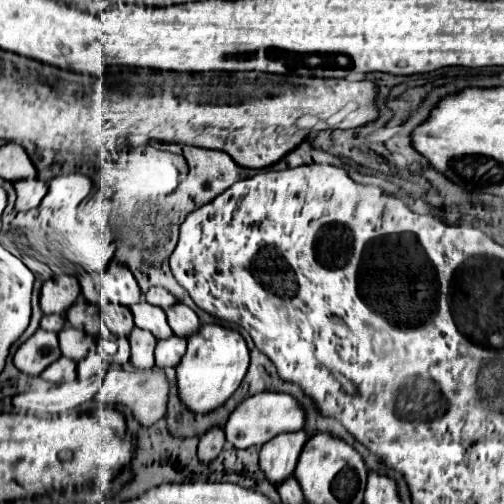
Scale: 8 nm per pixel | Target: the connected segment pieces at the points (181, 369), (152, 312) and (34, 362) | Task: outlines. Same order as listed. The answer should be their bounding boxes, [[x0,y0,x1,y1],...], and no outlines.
[[177,324,249,414],[131,300,173,340],[13,328,61,376]]

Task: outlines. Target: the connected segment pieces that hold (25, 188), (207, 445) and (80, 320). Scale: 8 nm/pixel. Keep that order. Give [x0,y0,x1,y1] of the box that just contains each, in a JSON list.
[[13,178,45,210],[199,428,225,462],[67,298,87,328]]

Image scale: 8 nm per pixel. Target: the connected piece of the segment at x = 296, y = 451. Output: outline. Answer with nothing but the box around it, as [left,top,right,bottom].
[259,430,307,484]

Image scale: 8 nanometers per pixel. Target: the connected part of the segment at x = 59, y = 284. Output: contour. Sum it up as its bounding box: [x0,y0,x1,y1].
[41,274,81,314]

